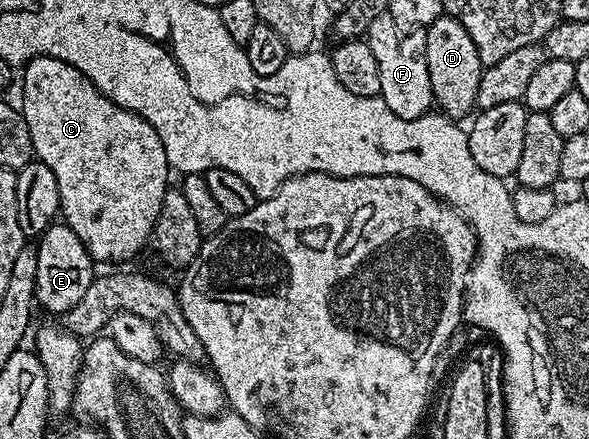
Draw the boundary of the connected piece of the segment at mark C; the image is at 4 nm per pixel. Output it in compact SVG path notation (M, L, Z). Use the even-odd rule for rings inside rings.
M37 56L26 63L20 72L20 84L22 80L22 104L20 103L20 111L24 119L28 122L28 134L32 134L32 146L37 159L44 162L44 166L48 166L48 170L52 170L52 174L56 174L56 184L60 186L60 209L61 219L76 234L76 238L80 238L80 242L84 242L84 246L90 252L91 260L106 264L114 264L110 266L122 266L125 260L130 260L145 244L151 243L154 227L156 226L156 218L160 214L160 206L164 202L164 194L168 185L171 183L172 169L168 158L164 154L164 142L160 142L160 134L151 126L144 118L140 118L132 110L128 110L124 106L120 106L116 102L112 102L102 93L96 85L87 78L80 70L76 70L76 66L68 66L68 62L64 62L60 58L52 58L51 56Z

